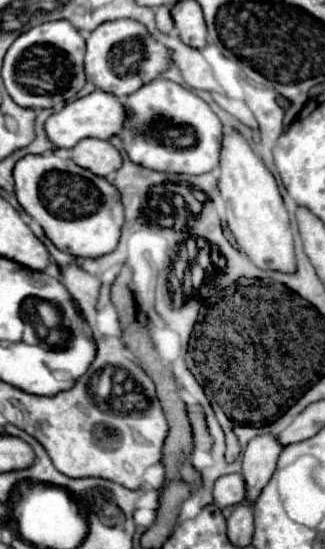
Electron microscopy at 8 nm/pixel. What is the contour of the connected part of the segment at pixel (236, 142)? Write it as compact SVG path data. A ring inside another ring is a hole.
M225 129L221 165L219 165L219 189L225 201L227 225L235 235L241 251L259 267L279 273L295 273L297 261L293 251L293 235L289 227L289 215L283 205L279 187L263 165L263 161L253 153L249 143L241 133Z

